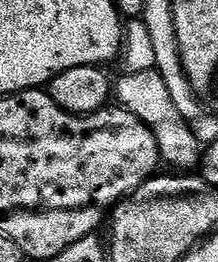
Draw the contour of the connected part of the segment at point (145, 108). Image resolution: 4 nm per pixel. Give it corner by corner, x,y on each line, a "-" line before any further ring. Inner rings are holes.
145,71
144,73
123,74
117,79
114,85
114,95
119,103
134,116
140,117
156,137
157,147
161,151
163,160
172,164
176,169
186,169
182,167
194,168
199,164
202,156
201,146
196,141
195,135
188,129
187,121
177,111
177,106
173,104
169,90
165,88
164,79
160,77
158,71

